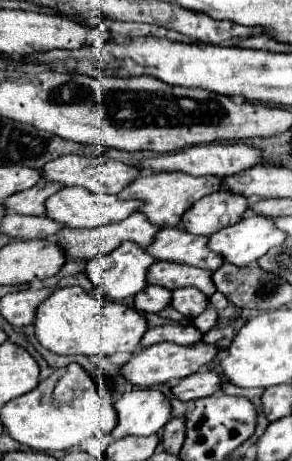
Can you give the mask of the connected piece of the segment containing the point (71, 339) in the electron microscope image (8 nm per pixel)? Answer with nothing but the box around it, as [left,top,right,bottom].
[35,287,147,364]

